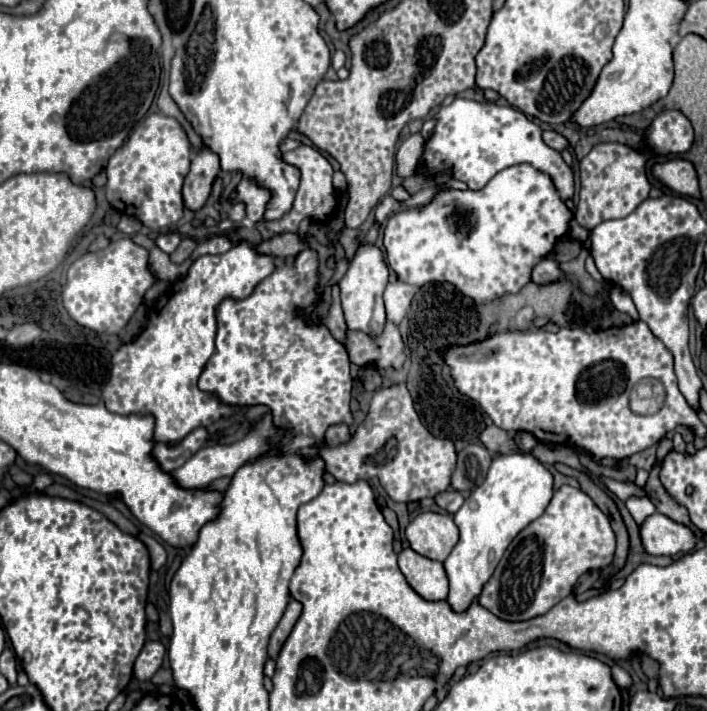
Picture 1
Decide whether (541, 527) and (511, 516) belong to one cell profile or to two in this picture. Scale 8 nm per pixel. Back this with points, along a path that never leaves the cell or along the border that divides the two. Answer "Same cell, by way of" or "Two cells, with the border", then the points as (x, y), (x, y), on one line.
Two cells, with the border (509, 545), (528, 524), (531, 524), (536, 518), (540, 518), (544, 514), (544, 510), (546, 510), (550, 501)

